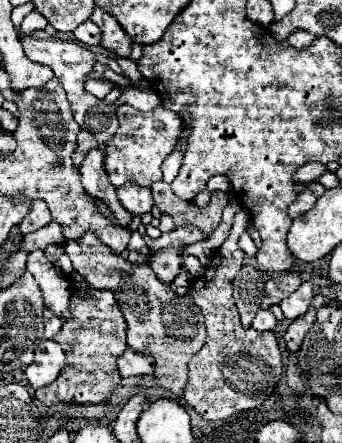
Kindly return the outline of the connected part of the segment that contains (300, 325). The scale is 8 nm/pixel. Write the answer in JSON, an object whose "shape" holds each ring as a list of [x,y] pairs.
{"shape":[[[315,295],[313,305],[309,307],[309,313],[305,313],[305,317],[299,317],[297,321],[289,323],[289,329],[285,331],[285,347],[289,353],[297,353],[301,347],[301,341],[305,337],[305,333],[313,327],[315,319],[317,319],[317,309],[321,309],[321,305],[325,305],[325,297]]]}

